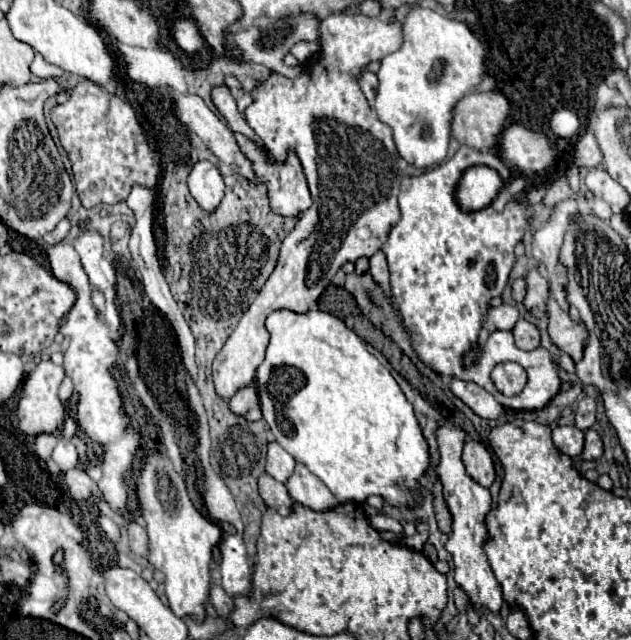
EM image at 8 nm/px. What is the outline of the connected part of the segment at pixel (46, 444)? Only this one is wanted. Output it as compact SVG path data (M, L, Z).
M38 434L34 440L34 450L42 460L48 460L56 442L58 442L58 438L54 434Z

